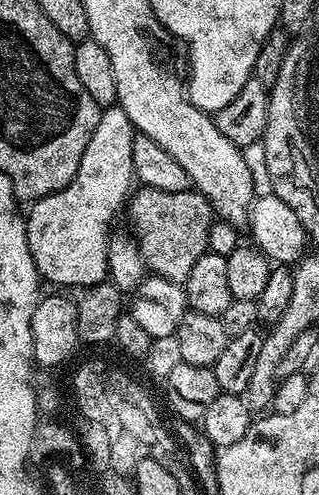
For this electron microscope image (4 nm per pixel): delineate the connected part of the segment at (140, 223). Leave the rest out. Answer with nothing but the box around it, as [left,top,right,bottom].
[128,186,215,284]

